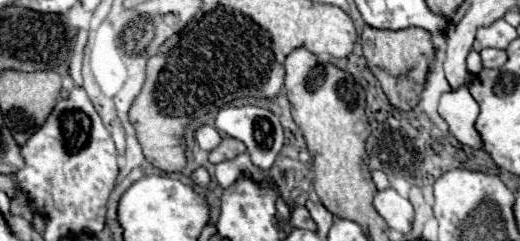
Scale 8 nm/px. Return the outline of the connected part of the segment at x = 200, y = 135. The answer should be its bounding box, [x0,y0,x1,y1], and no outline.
[195,126,221,150]

